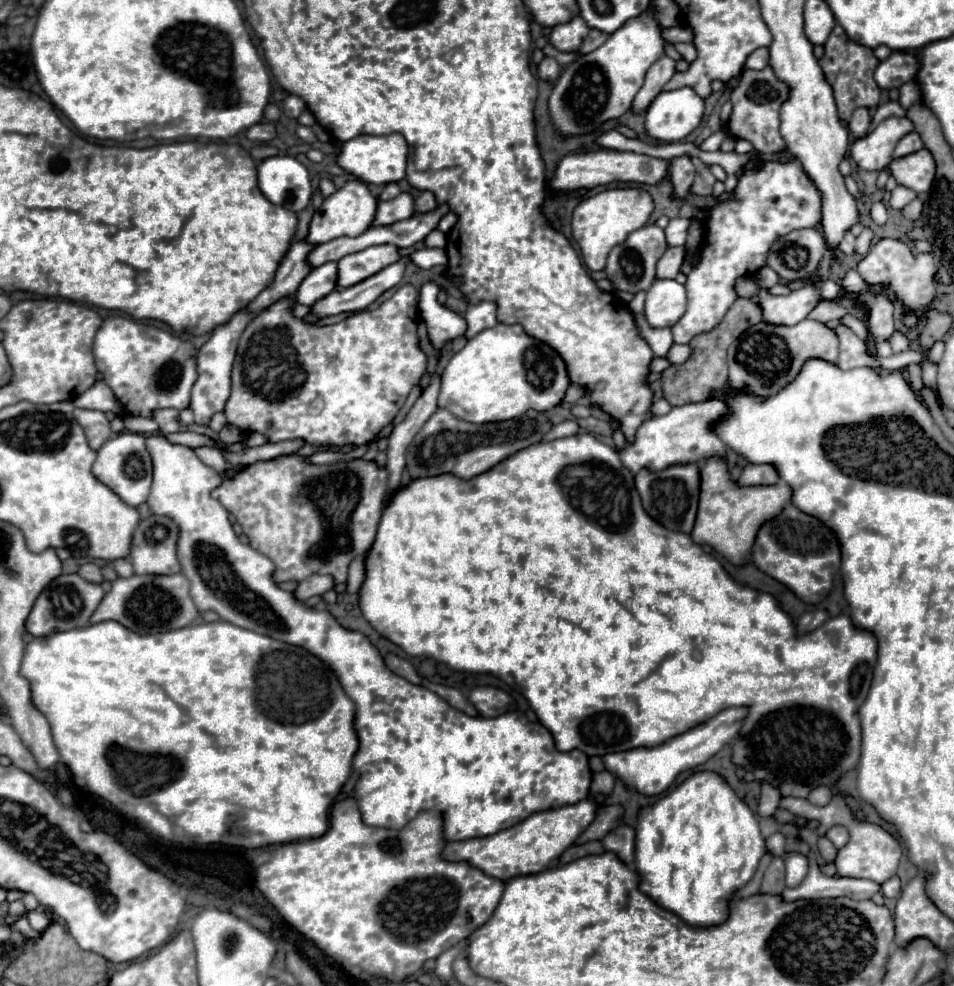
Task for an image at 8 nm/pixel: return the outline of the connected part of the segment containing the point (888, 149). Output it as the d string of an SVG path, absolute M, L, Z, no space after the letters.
M886 118L866 138L852 144L850 156L864 170L882 170L890 164L892 152L902 136L914 130L914 124L904 118Z

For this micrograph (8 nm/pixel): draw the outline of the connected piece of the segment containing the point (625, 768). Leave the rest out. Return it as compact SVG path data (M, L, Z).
M736 706L736 708L724 708L720 710L716 716L712 716L710 720L690 728L688 732L664 742L658 748L634 748L634 750L626 750L626 752L610 752L604 754L604 764L610 772L614 772L616 776L620 776L628 788L636 788L642 794L660 794L664 792L674 778L684 772L684 770L692 770L700 764L704 764L708 758L712 758L724 744L728 744L742 728L742 722L748 714L746 706Z

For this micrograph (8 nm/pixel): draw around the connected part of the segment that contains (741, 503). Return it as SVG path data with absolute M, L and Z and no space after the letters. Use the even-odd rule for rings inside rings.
M710 456L700 466L700 498L692 540L696 544L710 544L734 566L744 566L752 554L758 530L764 522L778 516L792 500L792 488L784 482L772 486L740 486L732 480L726 458Z

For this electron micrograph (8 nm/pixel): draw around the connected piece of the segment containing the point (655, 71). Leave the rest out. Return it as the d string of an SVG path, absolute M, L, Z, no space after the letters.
M662 56L660 60L656 60L650 70L646 72L646 80L642 84L642 88L638 90L634 104L632 104L632 112L634 114L642 114L646 112L646 108L652 104L652 100L664 90L666 82L674 76L674 60L668 56Z

